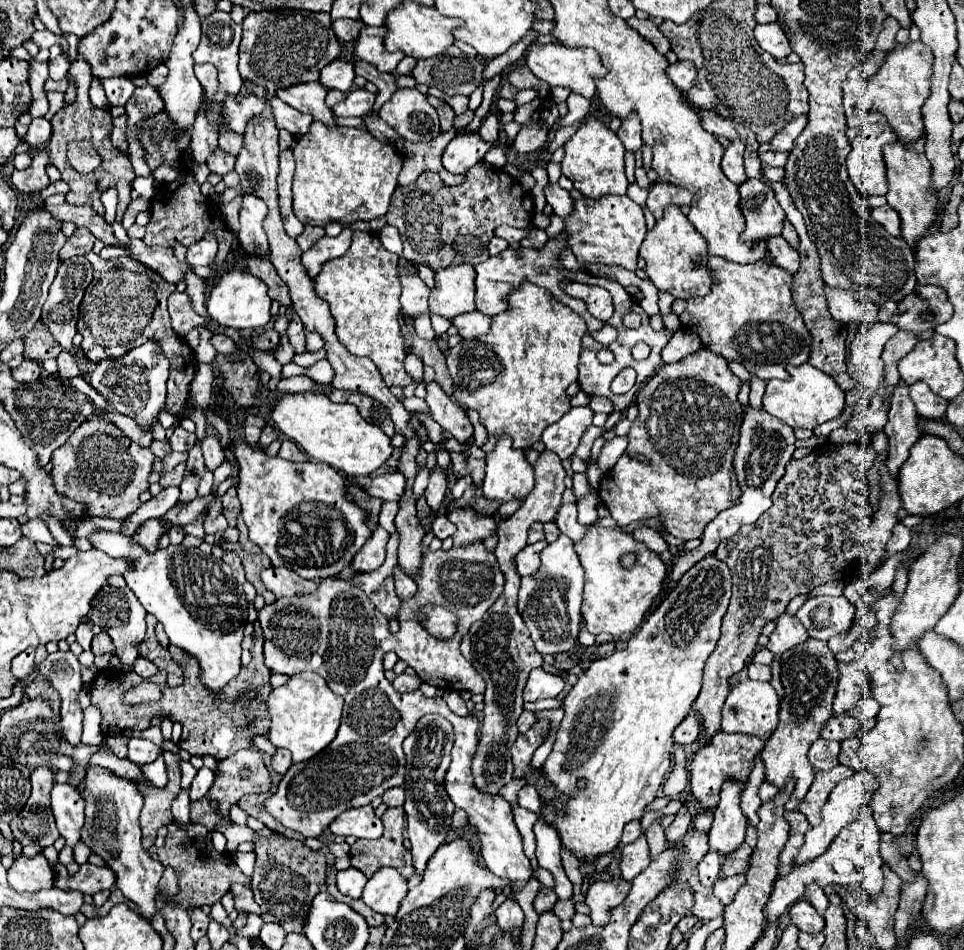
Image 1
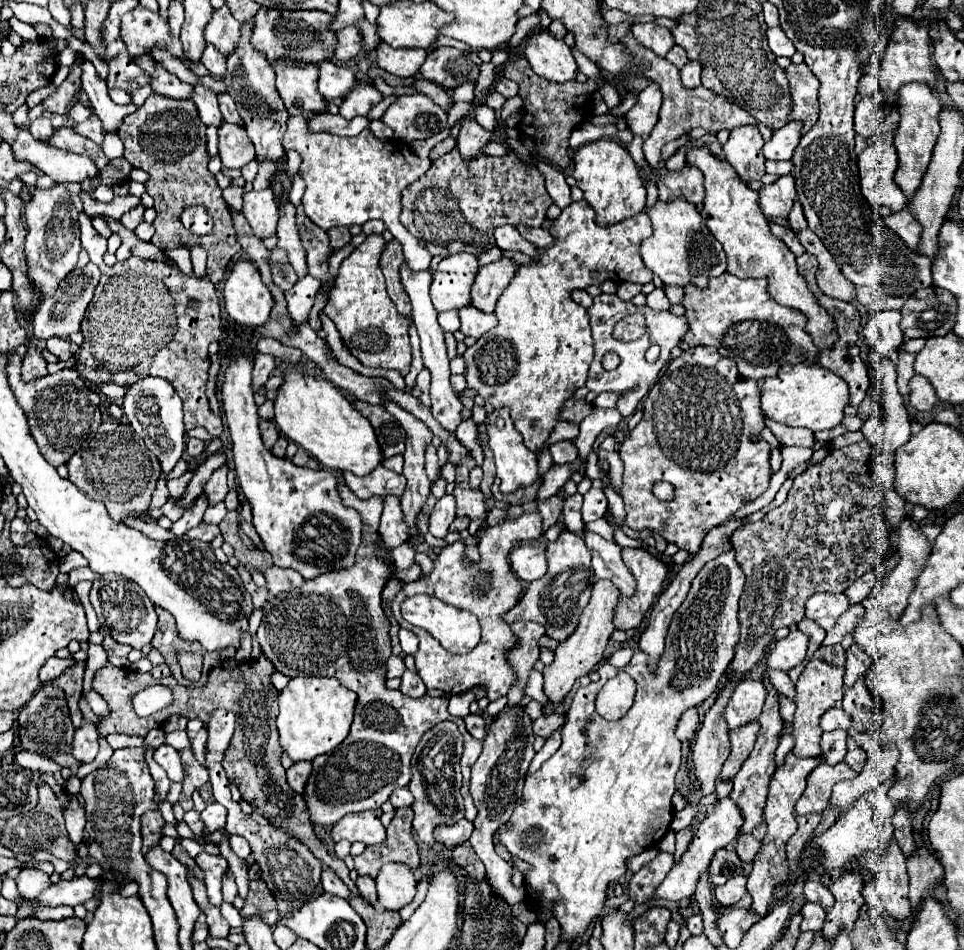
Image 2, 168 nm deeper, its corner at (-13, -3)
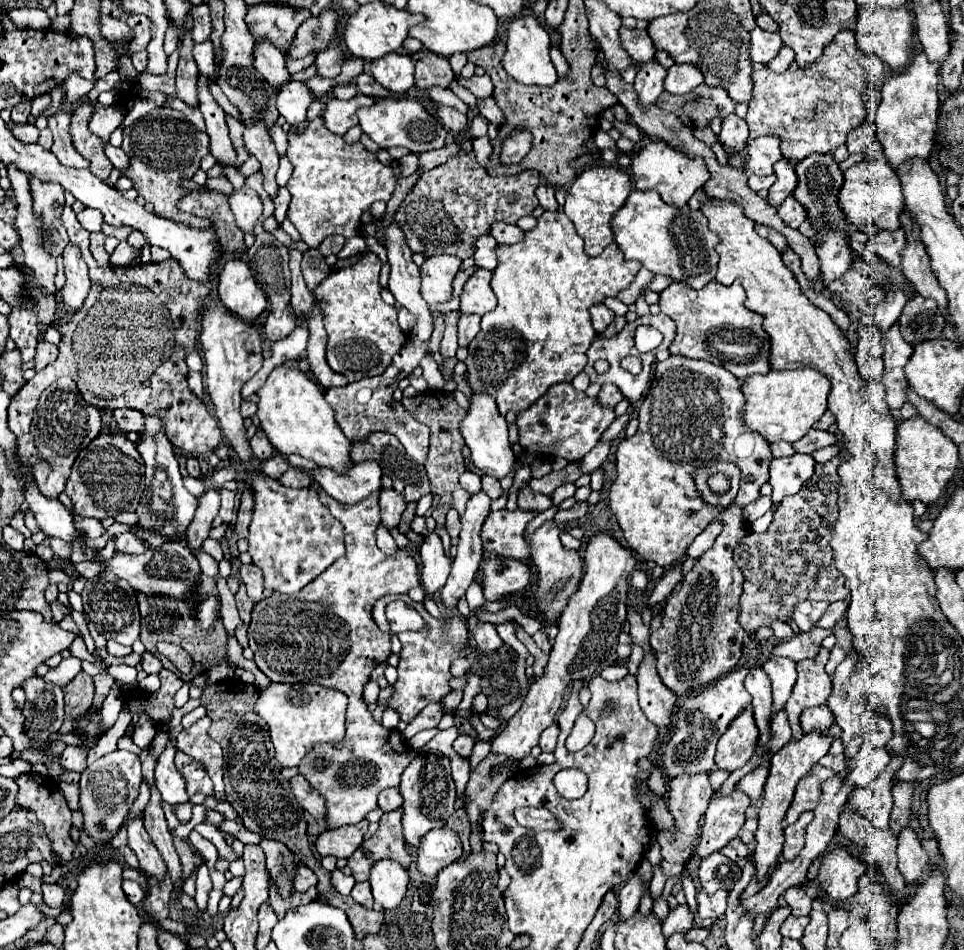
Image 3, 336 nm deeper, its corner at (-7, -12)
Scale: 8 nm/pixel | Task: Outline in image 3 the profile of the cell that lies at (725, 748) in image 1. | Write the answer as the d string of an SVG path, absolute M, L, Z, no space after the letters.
M747 707L729 723L727 731L721 735L715 755L717 767L727 771L743 767L755 753L757 741L759 741L759 729L753 719L753 709Z

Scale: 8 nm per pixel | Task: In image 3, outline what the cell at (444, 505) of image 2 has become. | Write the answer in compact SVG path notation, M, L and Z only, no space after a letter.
M427 533L419 551L421 551L421 587L427 597L433 597L447 581L451 559L445 555L441 539L435 533Z

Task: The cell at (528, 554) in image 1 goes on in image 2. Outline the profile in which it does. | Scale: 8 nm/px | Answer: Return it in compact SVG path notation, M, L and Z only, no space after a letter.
M517 546L509 556L513 572L523 582L533 582L543 578L547 570L547 548L545 546Z

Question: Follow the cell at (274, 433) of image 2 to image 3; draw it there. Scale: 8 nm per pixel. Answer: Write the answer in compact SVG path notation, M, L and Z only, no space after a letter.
M257 429L257 433L255 433L253 439L249 441L249 445L251 445L253 455L255 455L259 461L267 461L267 459L273 455L273 447L271 447L267 435L263 435L261 429Z

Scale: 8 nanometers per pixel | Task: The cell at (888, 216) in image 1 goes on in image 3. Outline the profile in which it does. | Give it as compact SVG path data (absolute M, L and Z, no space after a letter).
M903 229L897 231L879 231L875 237L871 237L873 253L887 263L889 267L899 267L899 251L903 247Z

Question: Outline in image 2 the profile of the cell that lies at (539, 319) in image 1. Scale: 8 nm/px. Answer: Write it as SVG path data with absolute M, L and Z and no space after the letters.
M579 200L563 208L561 216L551 226L551 234L557 238L557 242L541 250L541 254L535 258L537 264L521 266L513 282L499 296L497 310L495 310L499 324L493 330L489 330L489 334L481 336L463 354L467 364L465 370L467 386L473 388L479 396L483 396L485 402L493 404L495 410L501 408L511 410L513 426L523 436L525 446L531 452L537 452L545 446L555 424L561 420L559 414L563 412L565 402L573 396L577 388L585 386L589 366L593 362L593 338L591 338L589 316L583 306L573 302L571 290L581 288L583 286L581 282L629 280L629 282L647 284L653 280L653 272L643 264L639 252L641 242L653 234L653 226L645 210L617 224L599 226L595 222L595 210L585 200Z

